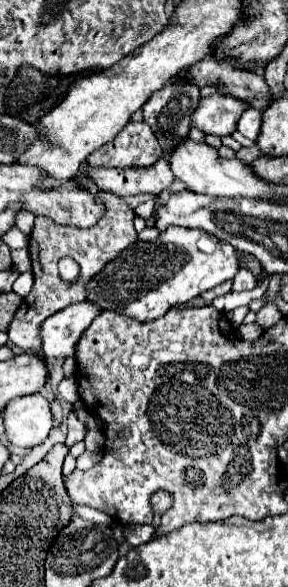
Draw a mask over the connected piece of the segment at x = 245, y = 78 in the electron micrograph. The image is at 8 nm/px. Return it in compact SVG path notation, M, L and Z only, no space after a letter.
M202 60L194 66L190 66L188 72L192 76L192 80L190 80L192 84L198 84L198 86L218 84L220 92L242 98L258 110L264 110L268 106L270 94L268 94L264 78L260 74L234 70L226 62L222 64L218 60Z

